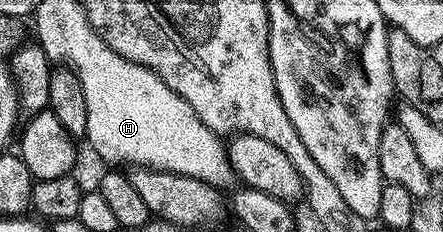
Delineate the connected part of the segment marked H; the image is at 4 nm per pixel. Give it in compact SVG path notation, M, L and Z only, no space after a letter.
M80 27L80 33L74 35L72 43L66 43L64 57L70 60L67 61L69 68L80 79L80 87L84 87L84 103L88 103L85 140L90 141L91 147L110 164L107 166L159 169L164 173L195 177L223 191L233 190L236 170L223 138L213 133L196 115L196 111L192 111L192 107L188 107L188 103L184 103L184 99L180 99L180 95L168 88L151 69L116 55L116 51L112 51L102 37L94 41L95 35L92 31L86 33L86 28Z

